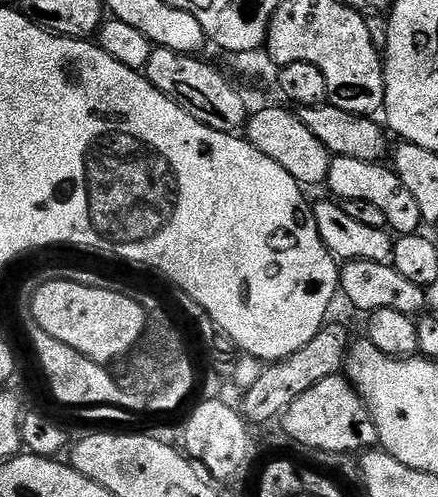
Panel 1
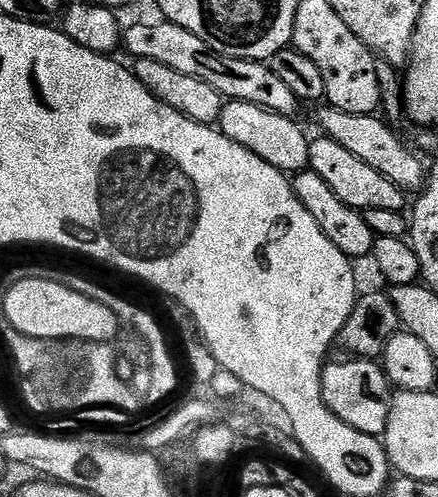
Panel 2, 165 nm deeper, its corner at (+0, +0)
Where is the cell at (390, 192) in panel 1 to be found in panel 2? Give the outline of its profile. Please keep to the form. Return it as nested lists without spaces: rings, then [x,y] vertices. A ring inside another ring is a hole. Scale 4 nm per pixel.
[[[320,134],[317,137],[317,140],[315,137],[308,145],[308,168],[316,172],[318,178],[322,178],[322,182],[326,182],[326,186],[330,186],[330,190],[334,190],[334,194],[338,194],[338,198],[342,198],[342,202],[346,202],[346,206],[355,208],[361,213],[366,210],[405,211],[405,189],[390,182],[390,178],[378,174],[378,170],[374,170],[374,166],[366,166],[366,162],[362,162],[362,158],[354,158],[354,154],[350,154],[350,150],[346,150],[328,136]]]

